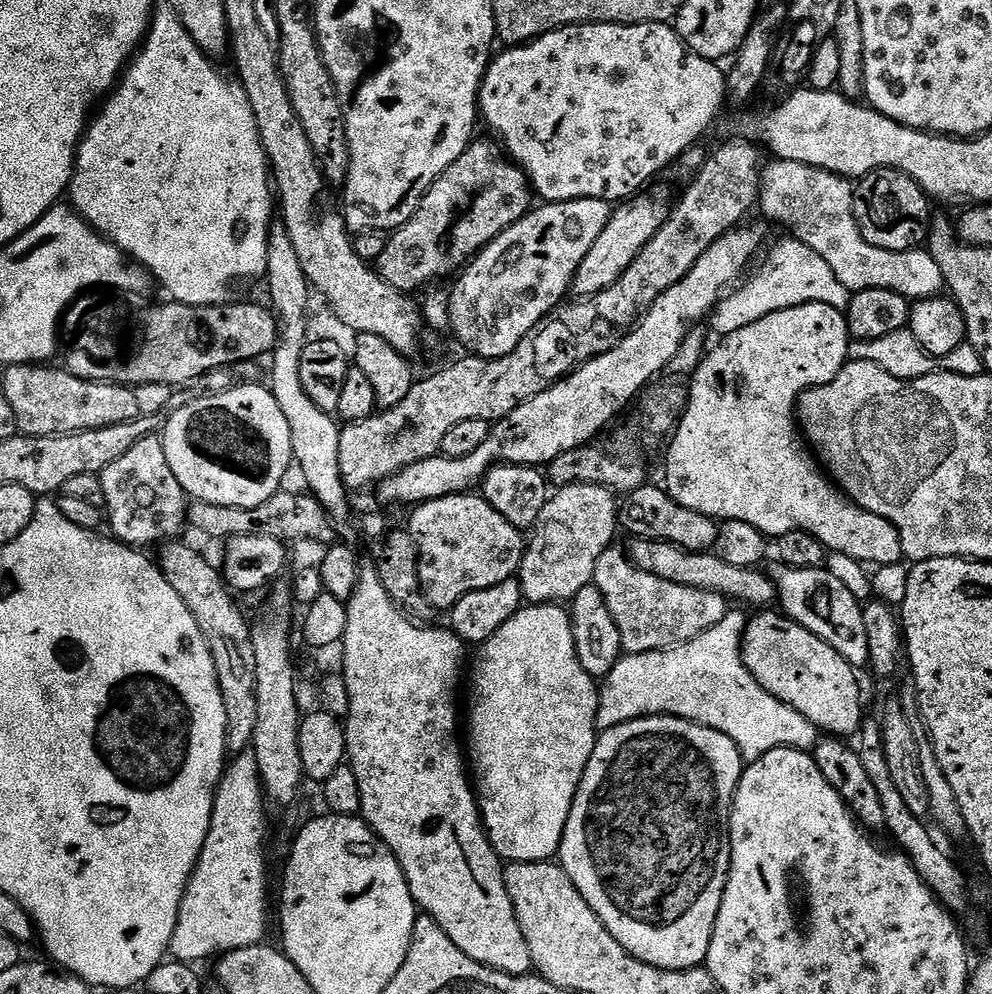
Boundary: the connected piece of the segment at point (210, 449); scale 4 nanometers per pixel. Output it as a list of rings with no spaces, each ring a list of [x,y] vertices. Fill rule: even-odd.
[[[240,384],[228,388],[225,392],[214,392],[203,394],[197,398],[189,399],[186,406],[175,409],[169,420],[165,419],[162,424],[162,439],[166,450],[166,462],[170,462],[170,470],[174,470],[174,478],[182,486],[184,495],[192,500],[210,502],[214,506],[246,506],[247,508],[257,508],[260,503],[266,502],[275,492],[281,491],[284,475],[288,472],[288,467],[293,467],[292,443],[290,442],[290,425],[286,423],[286,414],[282,414],[282,409],[278,407],[278,402],[273,398],[271,391],[260,384]]]

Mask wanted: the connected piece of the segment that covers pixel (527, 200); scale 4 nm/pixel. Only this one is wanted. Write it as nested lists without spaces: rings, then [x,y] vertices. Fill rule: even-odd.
[[[473,139],[468,149],[430,185],[427,194],[420,199],[415,214],[389,235],[386,250],[378,262],[378,271],[394,290],[416,294],[412,292],[442,279],[443,276],[451,277],[459,273],[481,248],[485,248],[495,236],[514,226],[514,222],[527,216],[533,207],[534,192],[527,172],[509,159],[499,143],[491,144],[488,140],[480,139]]]

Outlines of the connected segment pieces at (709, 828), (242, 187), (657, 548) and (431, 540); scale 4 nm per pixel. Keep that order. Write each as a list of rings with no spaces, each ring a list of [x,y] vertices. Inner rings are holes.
[[[644,716],[640,720],[631,720],[622,726],[614,726],[608,732],[599,733],[594,754],[586,766],[572,803],[570,818],[566,822],[558,863],[570,882],[574,882],[590,910],[594,910],[596,917],[604,923],[606,930],[643,964],[665,968],[667,972],[683,972],[685,968],[701,967],[707,961],[714,922],[722,906],[724,887],[732,865],[732,831],[728,829],[732,817],[732,799],[745,767],[745,761],[740,759],[738,746],[734,746],[734,742],[726,734],[696,724],[693,720],[679,720],[676,716]]]
[[[167,6],[157,7],[142,47],[124,69],[122,79],[114,91],[103,101],[102,107],[87,125],[86,135],[76,149],[76,169],[72,172],[72,183],[68,185],[67,190],[67,195],[72,196],[71,207],[80,213],[80,217],[90,227],[95,228],[105,240],[119,246],[126,256],[147,268],[155,283],[161,284],[172,295],[169,297],[175,303],[190,306],[227,304],[231,297],[228,295],[232,292],[232,284],[238,283],[239,280],[252,280],[255,276],[263,277],[267,273],[268,230],[274,220],[274,192],[270,187],[270,165],[260,141],[248,95],[239,83],[231,84],[212,64],[215,63],[197,46],[176,13]]]
[[[632,538],[627,541],[626,551],[628,559],[636,564],[642,570],[646,570],[646,574],[654,574],[658,578],[662,578],[666,582],[674,582],[678,586],[686,586],[687,588],[698,588],[702,590],[710,590],[722,594],[729,601],[741,600],[744,604],[760,604],[756,606],[768,606],[768,604],[777,599],[776,586],[771,575],[768,576],[764,570],[754,568],[743,568],[742,566],[730,566],[730,562],[722,562],[722,558],[716,556],[715,551],[711,552],[688,552],[684,548],[674,546],[665,540],[647,540],[646,538]]]
[[[457,494],[443,496],[437,500],[428,500],[425,504],[415,505],[411,509],[412,525],[410,531],[416,537],[418,550],[418,574],[420,585],[431,602],[433,609],[452,609],[466,594],[474,590],[486,590],[490,586],[498,586],[498,582],[513,579],[520,571],[520,563],[524,557],[526,540],[521,529],[515,528],[490,502],[486,502],[483,495]]]

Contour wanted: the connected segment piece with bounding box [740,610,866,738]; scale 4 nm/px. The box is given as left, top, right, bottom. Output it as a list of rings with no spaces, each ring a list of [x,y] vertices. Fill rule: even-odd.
[[[772,610],[757,611],[760,613],[749,619],[744,640],[740,644],[744,664],[750,674],[754,674],[758,686],[762,686],[762,690],[766,690],[786,706],[798,710],[798,714],[805,716],[821,733],[831,734],[836,738],[855,737],[866,719],[864,704],[860,701],[860,684],[856,681],[857,669],[846,662],[846,658],[842,658],[842,654],[838,654],[834,646],[822,642],[818,634],[810,634],[810,630],[806,630],[806,626],[802,626],[797,620],[791,620],[779,611],[768,611]]]

